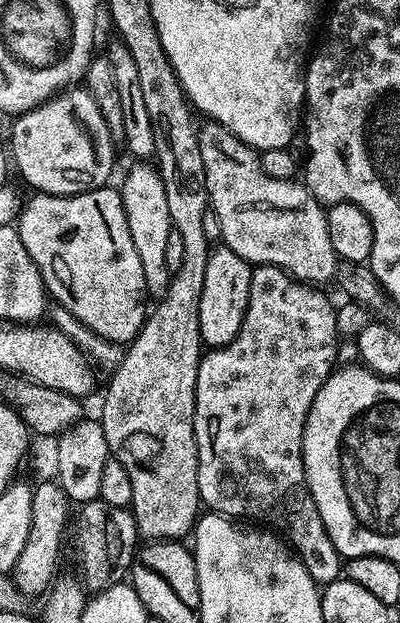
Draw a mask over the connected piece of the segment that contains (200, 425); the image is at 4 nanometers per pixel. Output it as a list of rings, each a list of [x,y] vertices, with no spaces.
[[[270,264],[254,267],[251,278],[251,294],[247,302],[247,314],[243,318],[243,326],[239,326],[239,334],[235,334],[233,341],[230,344],[225,344],[222,348],[208,349],[199,362],[197,389],[195,390],[195,414],[193,415],[197,457],[199,458],[201,504],[210,513],[221,513],[224,516],[240,518],[245,522],[266,520],[270,524],[268,527],[274,533],[284,537],[289,548],[296,553],[318,586],[330,584],[331,581],[338,579],[343,572],[343,558],[335,550],[335,546],[323,526],[323,518],[319,518],[319,510],[311,498],[311,490],[307,486],[305,467],[303,466],[303,430],[307,422],[307,414],[311,410],[311,402],[315,402],[315,394],[319,394],[323,382],[328,378],[329,373],[334,371],[339,343],[339,335],[336,330],[337,308],[321,292],[324,291],[320,287],[310,286],[295,280],[282,268],[276,268]]]

